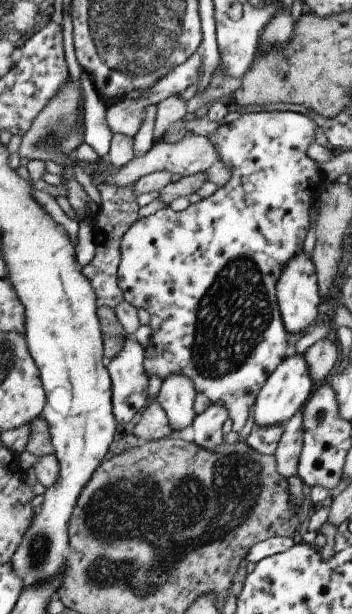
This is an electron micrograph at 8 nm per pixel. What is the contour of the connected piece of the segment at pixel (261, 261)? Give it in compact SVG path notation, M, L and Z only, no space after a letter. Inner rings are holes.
M262 111L258 113L245 113L232 123L221 126L215 133L209 137L215 144L222 162L228 165L232 172L231 180L222 188L219 188L213 195L206 197L199 203L192 203L183 211L174 211L166 206L153 215L142 217L136 221L134 226L124 235L121 250L122 257L119 266L119 283L124 291L126 300L135 307L146 309L151 316L149 325L153 328L154 334L152 344L146 348L147 360L145 367L149 376L154 373L163 378L169 377L174 373L184 373L192 379L197 386L197 392L205 392L211 402L223 402L228 408L228 417L232 425L232 432L242 432L242 428L248 422L250 416L250 406L256 404L257 396L262 390L268 377L284 362L284 359L291 353L288 340L289 332L283 321L283 314L277 299L277 284L280 275L285 269L288 261L294 258L296 254L304 248L308 228L310 228L310 208L316 204L325 193L328 186L322 180L320 168L315 160L312 160L306 150L308 146L315 142L317 137L317 124L302 114L282 113L278 111Z

